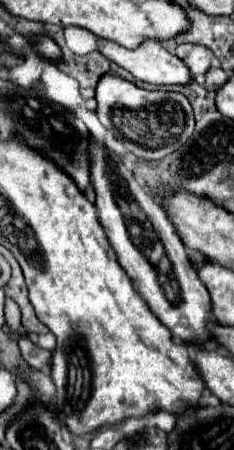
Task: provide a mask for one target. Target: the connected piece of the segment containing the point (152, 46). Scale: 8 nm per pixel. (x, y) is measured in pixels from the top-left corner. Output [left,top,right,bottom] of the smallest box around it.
[100,41,194,85]

